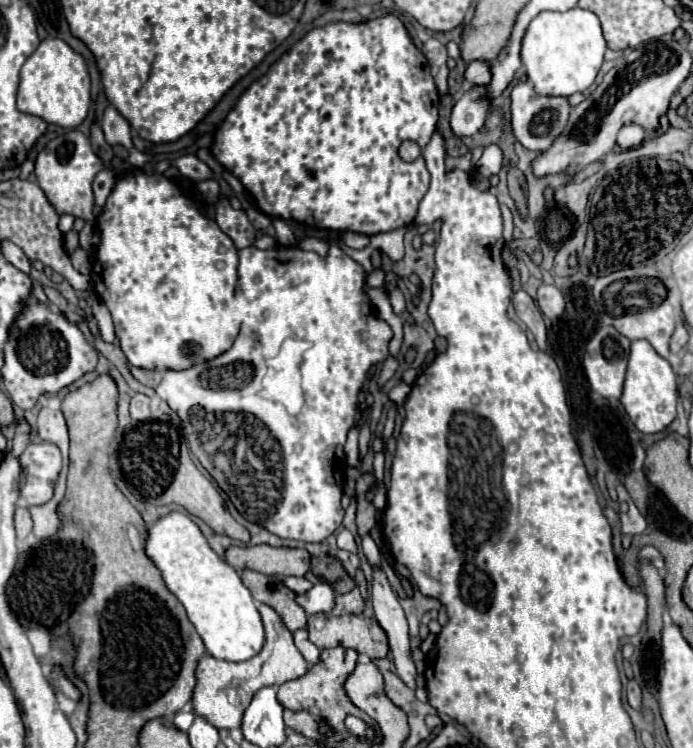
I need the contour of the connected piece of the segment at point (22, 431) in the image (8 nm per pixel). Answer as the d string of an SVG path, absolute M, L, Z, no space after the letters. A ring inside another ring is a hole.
M17 419L17 425L15 425L15 439L13 439L13 449L11 453L15 455L21 455L23 449L31 443L31 425L27 423L27 419Z

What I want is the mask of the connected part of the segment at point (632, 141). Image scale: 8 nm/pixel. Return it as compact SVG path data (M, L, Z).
M627 125L627 127L623 127L619 131L619 137L617 137L617 145L623 151L633 149L633 147L641 145L643 141L645 141L645 131L639 125Z

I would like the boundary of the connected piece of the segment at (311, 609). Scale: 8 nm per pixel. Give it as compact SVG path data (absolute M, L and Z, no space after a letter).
M321 581L313 585L307 593L297 595L297 603L309 613L329 613L335 607L335 593L333 587L327 581Z

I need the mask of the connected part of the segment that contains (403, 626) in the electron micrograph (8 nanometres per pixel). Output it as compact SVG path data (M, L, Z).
M373 567L373 581L371 581L371 601L375 607L375 617L379 625L385 629L389 637L391 655L397 667L397 675L409 689L417 687L417 669L411 659L409 649L409 633L407 633L407 619L399 605L397 595L393 593L385 571Z

